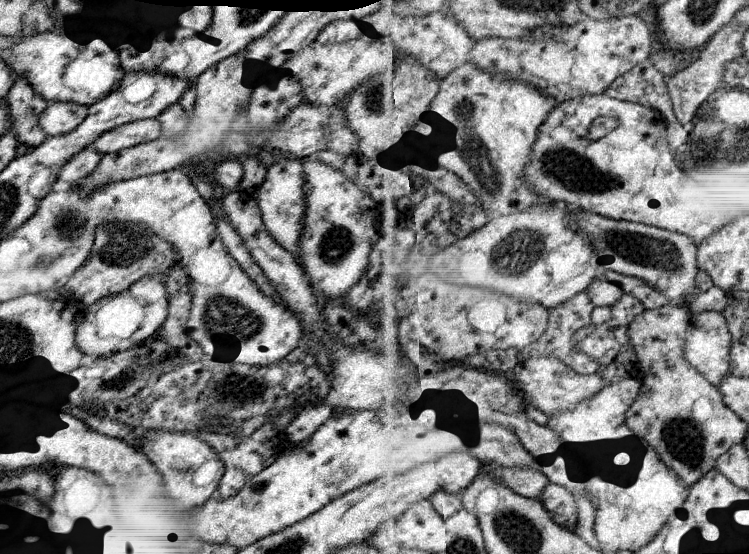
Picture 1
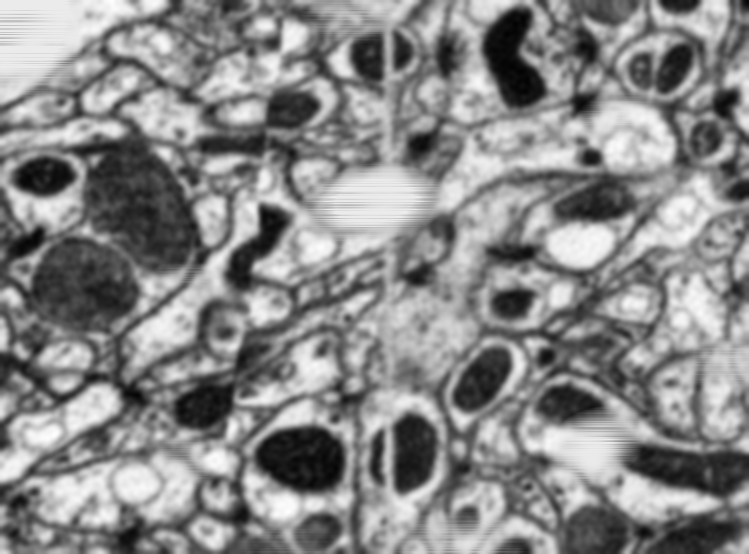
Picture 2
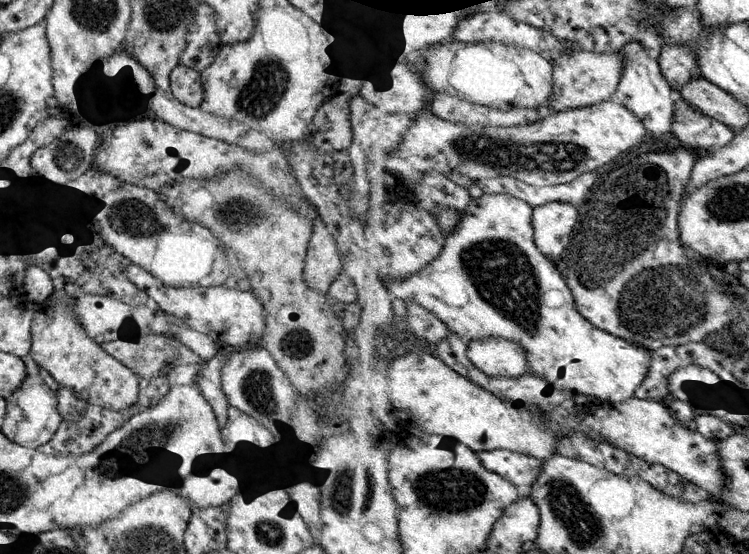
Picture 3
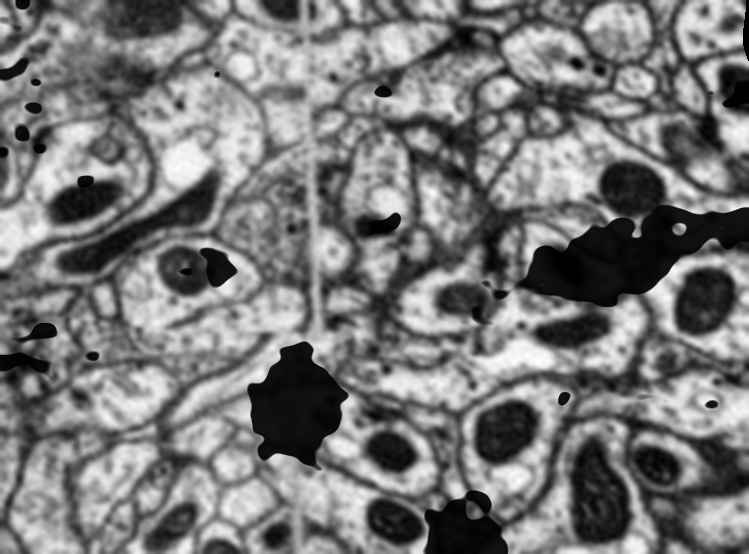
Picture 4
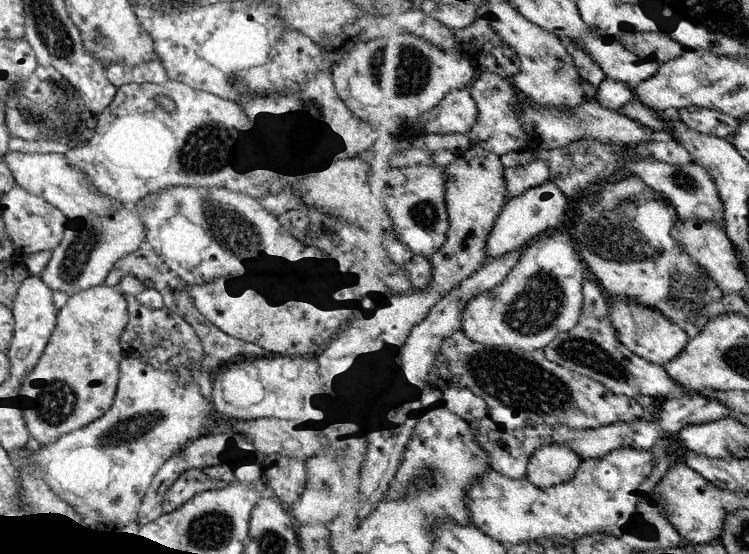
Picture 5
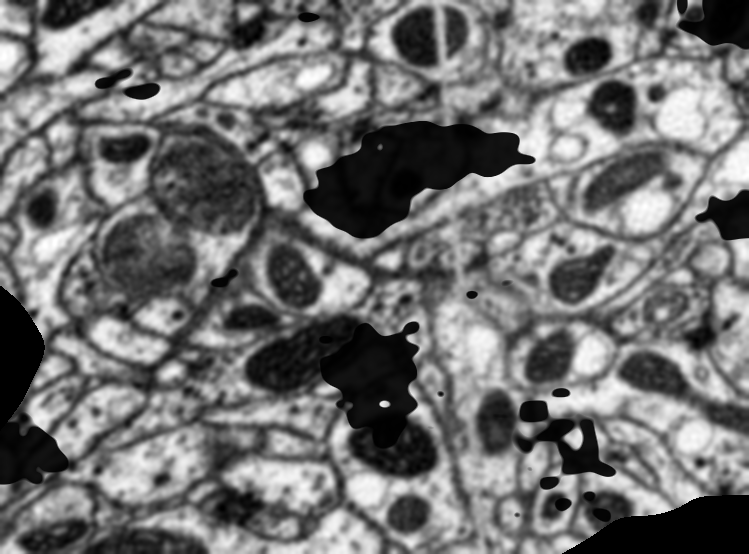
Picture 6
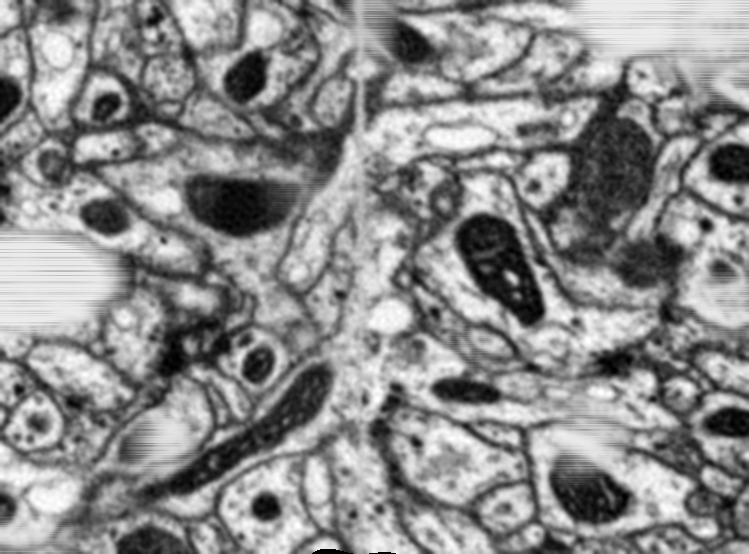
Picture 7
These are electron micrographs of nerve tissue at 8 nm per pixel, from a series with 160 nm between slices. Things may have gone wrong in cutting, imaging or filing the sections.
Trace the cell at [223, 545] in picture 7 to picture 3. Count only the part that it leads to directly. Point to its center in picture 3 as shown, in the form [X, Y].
[204, 533]

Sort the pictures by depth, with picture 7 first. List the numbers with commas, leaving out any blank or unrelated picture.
7, 3, 2, 6, 5, 1, 4

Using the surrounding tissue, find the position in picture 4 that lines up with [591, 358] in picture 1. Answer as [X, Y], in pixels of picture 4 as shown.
[87, 368]

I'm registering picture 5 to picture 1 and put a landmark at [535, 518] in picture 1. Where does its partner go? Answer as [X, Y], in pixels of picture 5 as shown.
[199, 508]

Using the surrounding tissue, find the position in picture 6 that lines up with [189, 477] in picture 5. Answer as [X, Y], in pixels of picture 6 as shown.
[635, 450]

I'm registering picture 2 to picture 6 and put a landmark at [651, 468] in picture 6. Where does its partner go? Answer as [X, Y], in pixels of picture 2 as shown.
[564, 507]

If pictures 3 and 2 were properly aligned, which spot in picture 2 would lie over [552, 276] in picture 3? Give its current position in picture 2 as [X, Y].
[206, 263]

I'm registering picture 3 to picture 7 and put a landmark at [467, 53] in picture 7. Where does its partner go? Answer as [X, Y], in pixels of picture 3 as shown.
[490, 78]

